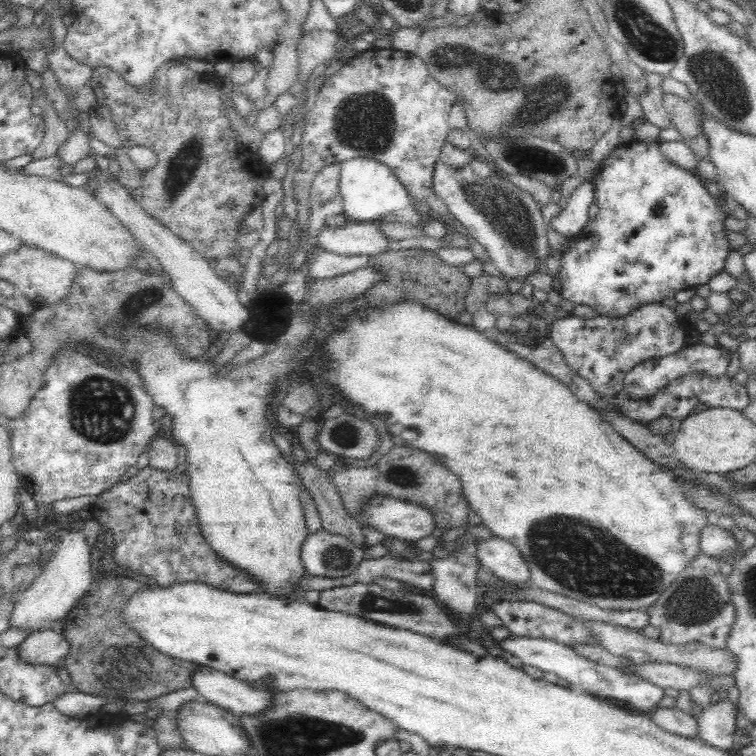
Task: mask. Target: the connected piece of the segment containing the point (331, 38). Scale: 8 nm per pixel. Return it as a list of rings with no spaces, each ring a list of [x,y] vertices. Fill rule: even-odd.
[[[312,30],[298,44],[299,82],[306,85],[316,66],[337,57],[337,34],[328,30]]]

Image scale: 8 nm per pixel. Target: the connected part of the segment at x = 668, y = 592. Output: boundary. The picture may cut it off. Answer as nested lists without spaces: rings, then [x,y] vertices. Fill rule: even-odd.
[[[700,553],[694,560],[690,562],[690,566],[686,566],[676,580],[663,590],[660,598],[646,607],[648,611],[649,624],[658,627],[661,633],[659,640],[668,644],[686,644],[692,642],[700,642],[710,647],[725,649],[727,647],[726,640],[730,634],[730,628],[734,626],[735,610],[730,602],[730,591],[726,582],[726,577],[719,572],[719,560]]]

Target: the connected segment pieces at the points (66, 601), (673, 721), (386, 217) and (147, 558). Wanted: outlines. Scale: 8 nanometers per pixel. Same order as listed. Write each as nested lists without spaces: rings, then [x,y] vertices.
[[[70,532],[56,546],[52,560],[46,564],[44,572],[38,575],[32,585],[18,594],[10,625],[13,628],[27,628],[31,633],[42,630],[44,622],[62,620],[74,605],[86,594],[93,583],[91,568],[91,548],[82,532]]]
[[[662,707],[657,708],[654,715],[650,716],[651,719],[660,728],[666,732],[672,734],[678,734],[678,736],[698,739],[698,721],[696,716],[692,716],[678,707]]]
[[[359,157],[340,163],[339,191],[343,198],[342,216],[348,221],[400,222],[414,228],[423,228],[430,216],[416,210],[416,204],[406,187],[398,180],[391,168],[374,159]]]
[[[146,466],[127,481],[118,481],[116,485],[101,492],[98,500],[94,502],[94,512],[98,514],[100,527],[108,528],[114,536],[113,557],[116,565],[134,573],[141,573],[153,578],[159,586],[174,586],[184,582],[203,582],[212,588],[227,590],[228,592],[252,593],[259,590],[259,584],[248,574],[230,567],[222,561],[206,539],[202,537],[198,525],[196,509],[192,505],[189,478],[183,473],[163,471],[162,469]]]

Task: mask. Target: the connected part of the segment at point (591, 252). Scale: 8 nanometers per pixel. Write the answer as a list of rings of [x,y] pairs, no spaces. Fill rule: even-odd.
[[[631,140],[629,143],[622,143],[597,167],[597,173],[593,176],[589,187],[592,188],[592,195],[594,203],[598,206],[598,213],[593,220],[586,223],[584,229],[572,237],[573,241],[569,244],[569,249],[566,249],[561,255],[561,267],[558,275],[562,299],[572,300],[576,304],[588,304],[588,306],[596,310],[598,315],[620,318],[628,316],[630,312],[634,312],[644,304],[662,302],[665,299],[673,298],[679,291],[697,288],[701,284],[706,284],[712,276],[724,271],[726,258],[728,258],[732,250],[730,242],[726,238],[727,229],[724,227],[724,220],[727,218],[726,213],[724,213],[724,197],[714,197],[706,189],[704,181],[698,177],[698,174],[670,162],[662,154],[662,146],[658,142],[646,144],[646,142],[639,140]]]

